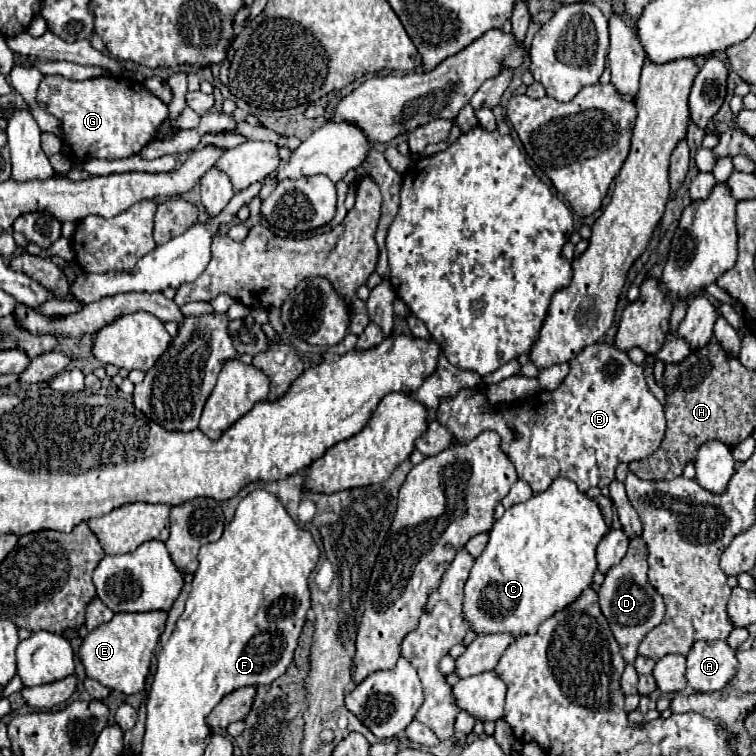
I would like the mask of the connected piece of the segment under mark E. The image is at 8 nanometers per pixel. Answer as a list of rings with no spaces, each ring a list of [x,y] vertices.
[[[144,612],[144,614],[114,614],[114,618],[94,632],[90,632],[80,646],[80,660],[86,666],[86,674],[100,684],[122,692],[138,694],[144,690],[144,682],[150,674],[154,648],[164,632],[168,612]]]

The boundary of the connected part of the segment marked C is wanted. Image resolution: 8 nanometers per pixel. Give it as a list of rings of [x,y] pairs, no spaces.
[[[564,478],[554,480],[546,492],[514,504],[494,522],[488,546],[480,558],[476,558],[464,588],[464,618],[478,634],[508,632],[516,638],[534,634],[546,618],[572,604],[592,584],[596,572],[596,546],[606,534],[608,526],[604,524],[598,504],[588,494],[580,492],[574,482]]]

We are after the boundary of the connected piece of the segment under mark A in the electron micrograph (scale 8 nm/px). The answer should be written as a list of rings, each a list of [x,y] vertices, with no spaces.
[[[726,640],[696,642],[686,660],[686,682],[694,692],[722,690],[738,672],[736,650]]]

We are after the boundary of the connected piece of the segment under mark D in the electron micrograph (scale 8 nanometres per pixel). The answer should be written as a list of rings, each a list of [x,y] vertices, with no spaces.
[[[638,536],[630,540],[628,554],[622,558],[620,564],[610,568],[606,572],[606,578],[600,586],[598,598],[600,598],[600,608],[602,614],[606,616],[610,630],[614,638],[620,644],[620,652],[628,664],[632,664],[638,656],[638,646],[642,638],[656,628],[662,618],[664,618],[664,600],[662,596],[654,590],[654,586],[648,582],[648,556],[646,556],[646,542]]]

